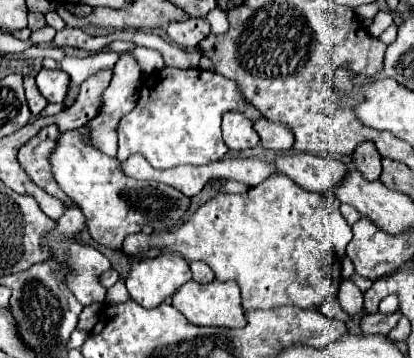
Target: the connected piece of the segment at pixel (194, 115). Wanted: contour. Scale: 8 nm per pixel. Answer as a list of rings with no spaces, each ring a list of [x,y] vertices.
[[[163,67],[163,69],[155,71],[155,75],[147,77],[147,81],[143,83],[137,107],[131,113],[127,113],[119,123],[119,129],[117,129],[119,131],[117,159],[125,161],[133,153],[143,153],[155,169],[171,169],[171,167],[185,165],[185,163],[207,165],[207,163],[219,161],[227,153],[227,145],[221,139],[221,115],[225,111],[231,111],[231,109],[245,113],[253,121],[261,117],[261,113],[255,107],[251,107],[243,101],[235,81],[229,81],[223,75],[211,73],[211,71],[205,71],[205,69],[183,71],[183,69]]]

